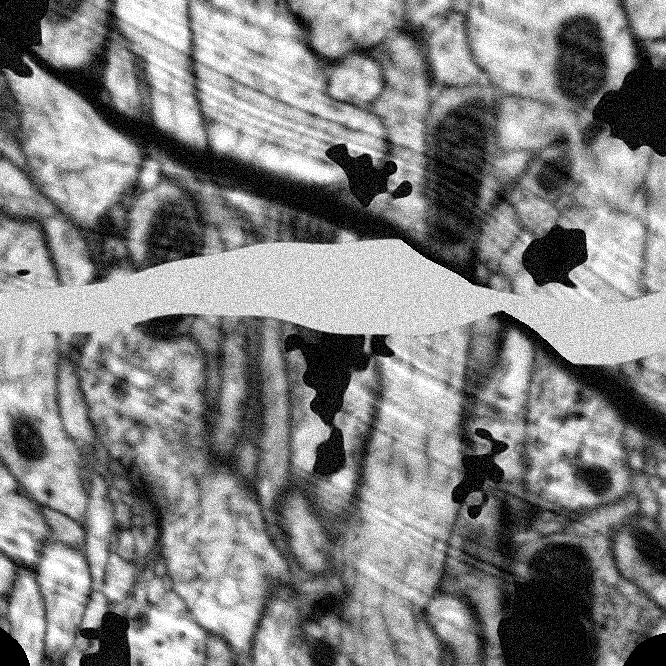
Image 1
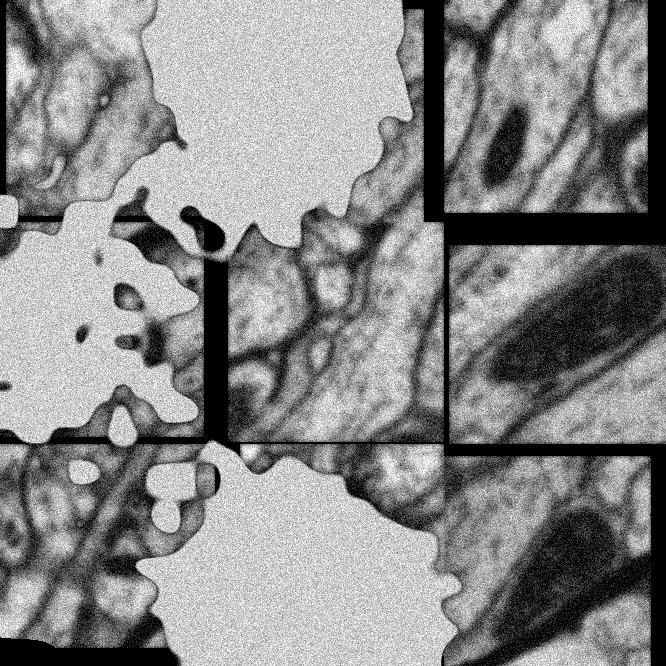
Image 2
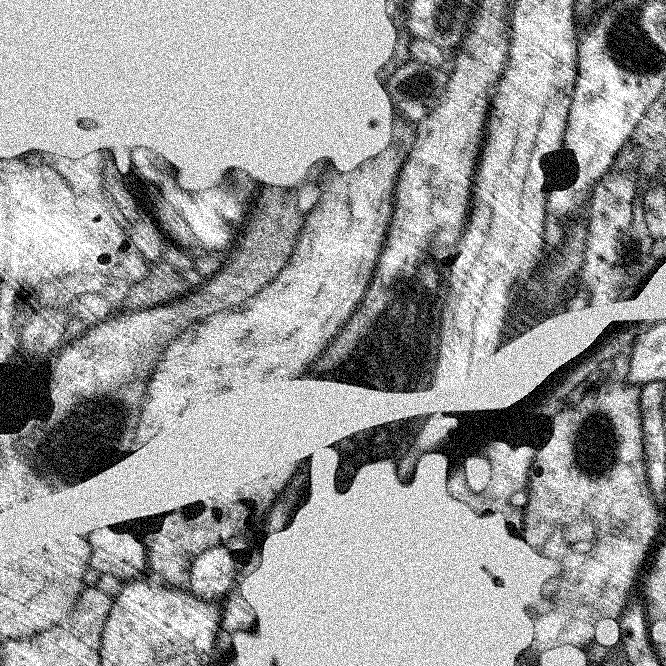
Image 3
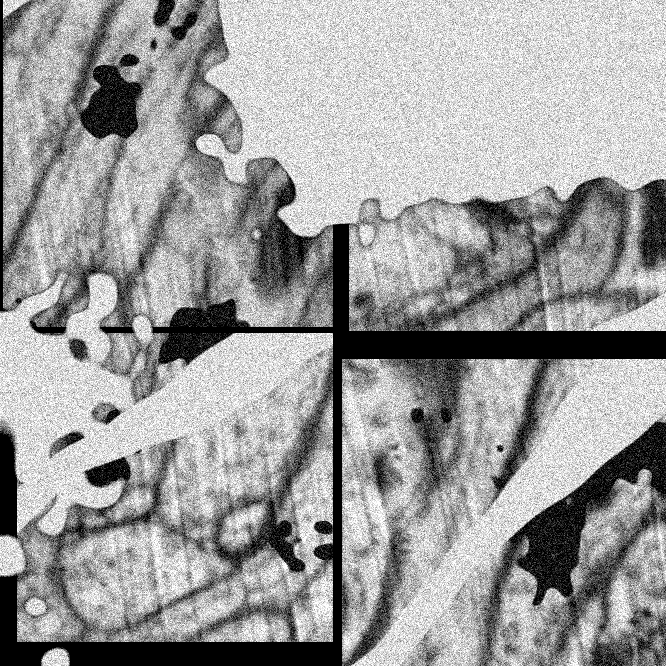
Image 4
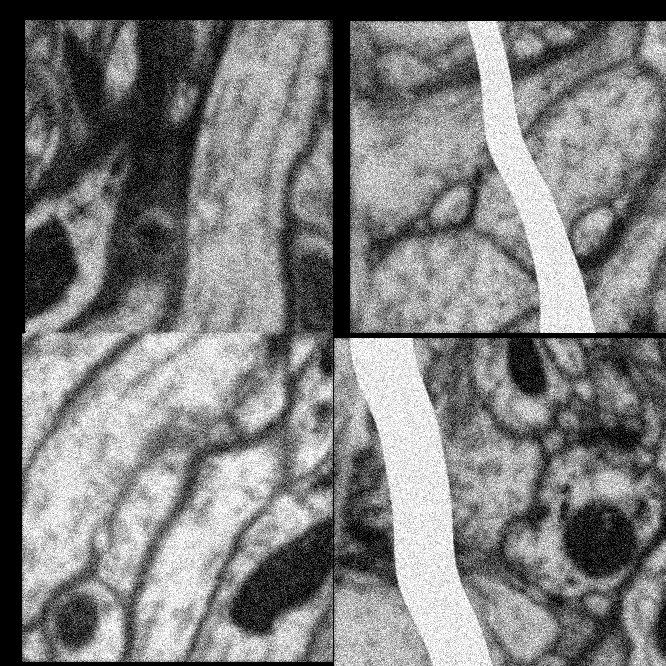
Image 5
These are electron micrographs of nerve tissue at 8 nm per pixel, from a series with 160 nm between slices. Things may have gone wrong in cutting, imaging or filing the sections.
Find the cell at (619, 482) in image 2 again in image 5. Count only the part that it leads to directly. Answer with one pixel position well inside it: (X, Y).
(452, 209)

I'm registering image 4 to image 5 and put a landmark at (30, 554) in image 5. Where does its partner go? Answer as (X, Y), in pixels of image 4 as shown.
(31, 267)

